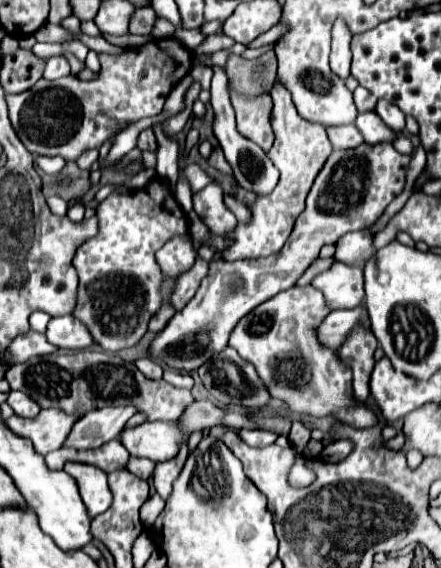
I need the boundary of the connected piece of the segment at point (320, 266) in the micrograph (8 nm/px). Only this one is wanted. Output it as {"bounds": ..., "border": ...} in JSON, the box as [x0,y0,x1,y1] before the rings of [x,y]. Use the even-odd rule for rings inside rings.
{"bounds":[295,258,333,286],"border":[[[317,258],[307,270],[305,270],[305,274],[297,280],[297,284],[295,286],[307,286],[311,280],[313,280],[313,276],[317,276],[319,272],[323,272],[323,270],[327,270],[329,266],[331,266],[331,262],[333,262],[333,258],[327,258],[327,260],[323,260],[323,258]]]}

